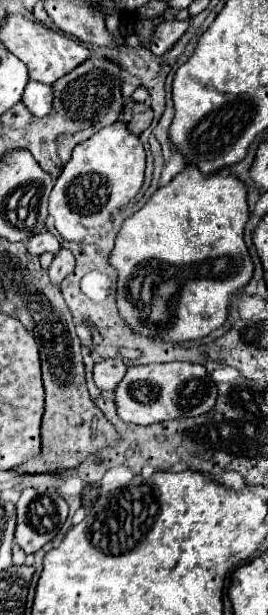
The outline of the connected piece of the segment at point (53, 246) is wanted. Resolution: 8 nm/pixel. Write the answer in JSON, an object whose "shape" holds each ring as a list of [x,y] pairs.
{"shape":[[[41,232],[41,234],[37,234],[37,236],[33,236],[27,244],[25,244],[25,248],[29,250],[29,254],[33,254],[33,256],[41,256],[41,254],[45,254],[45,252],[57,252],[59,250],[59,242],[57,242],[57,238],[51,234],[51,232]]]}

